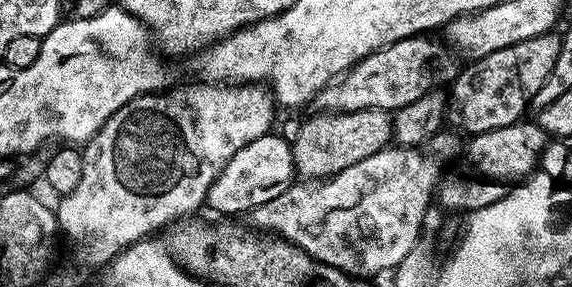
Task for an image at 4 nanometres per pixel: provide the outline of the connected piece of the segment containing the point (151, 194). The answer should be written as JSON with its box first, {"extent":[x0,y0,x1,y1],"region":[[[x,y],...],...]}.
{"extent":[56,83,274,269],"region":[[[197,83],[183,89],[146,93],[128,102],[81,150],[84,179],[76,191],[63,196],[56,205],[61,236],[70,244],[70,253],[82,269],[98,269],[110,264],[129,245],[149,238],[157,229],[190,219],[206,204],[212,183],[240,147],[260,139],[274,126],[274,94],[262,83],[223,85]]]}

